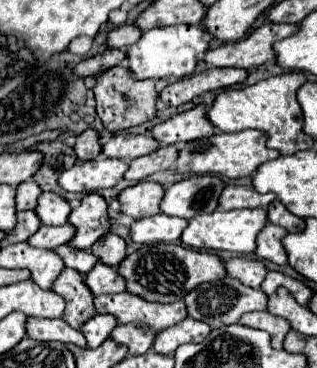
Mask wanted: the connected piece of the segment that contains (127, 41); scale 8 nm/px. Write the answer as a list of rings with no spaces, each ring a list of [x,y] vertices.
[[[127,23],[127,25],[117,27],[117,29],[113,29],[113,31],[109,33],[107,45],[109,45],[109,47],[115,47],[115,49],[127,49],[127,47],[131,47],[133,43],[137,43],[137,41],[141,39],[141,35],[143,35],[143,31],[141,31],[137,25]]]

